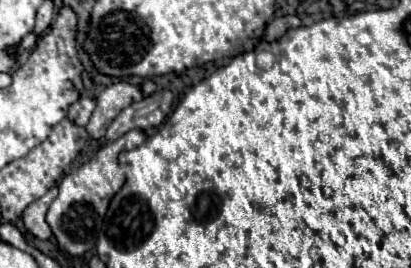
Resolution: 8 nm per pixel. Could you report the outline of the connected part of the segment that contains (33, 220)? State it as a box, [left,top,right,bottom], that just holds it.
[21,188,57,240]

